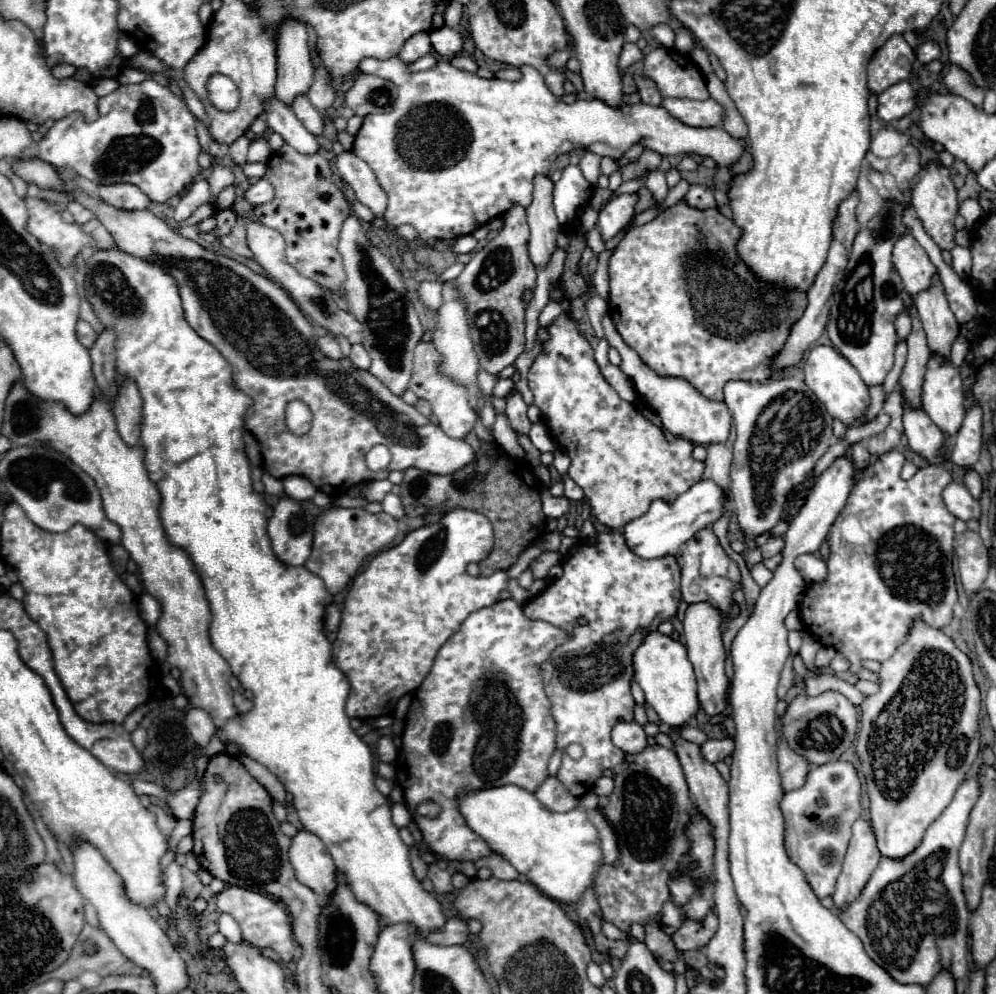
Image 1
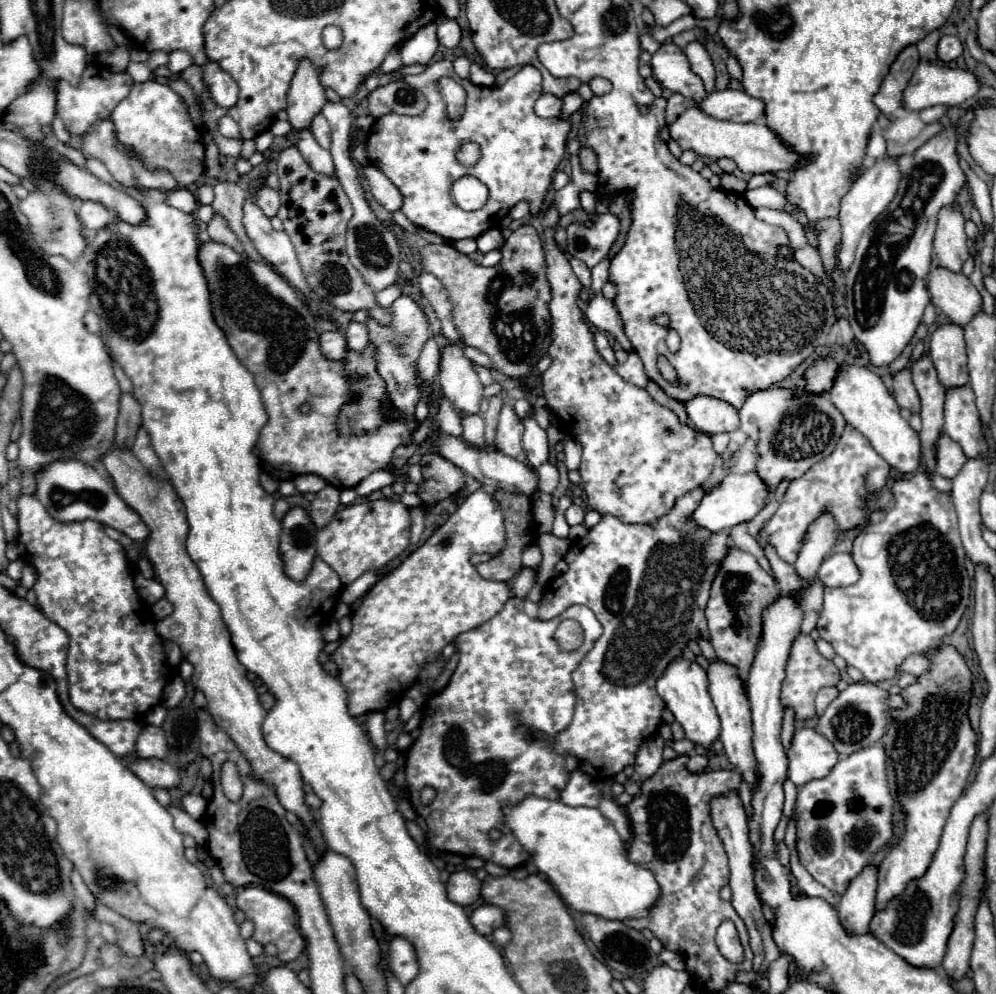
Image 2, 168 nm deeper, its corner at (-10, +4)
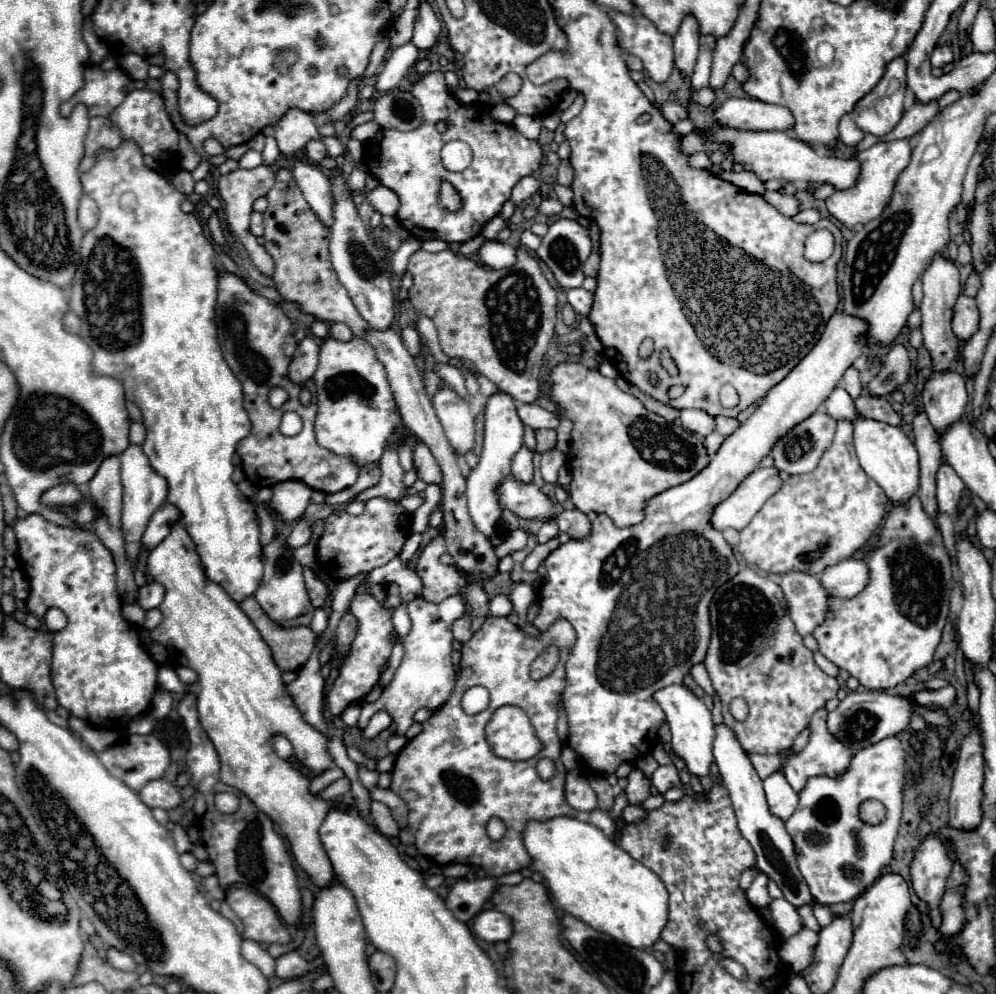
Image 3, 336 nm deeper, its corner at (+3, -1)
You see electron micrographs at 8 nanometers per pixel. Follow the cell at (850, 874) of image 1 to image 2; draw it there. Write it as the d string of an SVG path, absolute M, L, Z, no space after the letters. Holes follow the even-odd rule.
M868 863L864 871L852 879L848 891L842 895L836 911L842 925L852 933L866 933L876 905L876 871L874 863Z

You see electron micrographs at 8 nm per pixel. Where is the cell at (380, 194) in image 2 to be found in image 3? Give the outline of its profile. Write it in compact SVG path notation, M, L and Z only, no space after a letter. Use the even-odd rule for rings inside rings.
M383 184L377 186L375 190L367 192L365 196L373 204L373 208L377 212L381 212L383 216L395 216L397 210L399 210L399 196L391 188L387 188Z

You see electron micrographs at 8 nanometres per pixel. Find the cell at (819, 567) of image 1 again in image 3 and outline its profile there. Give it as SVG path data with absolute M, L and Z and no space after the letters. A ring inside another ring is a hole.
M849 558L835 566L829 566L823 572L823 576L819 576L819 580L831 596L851 598L863 592L863 588L867 586L867 576L869 572L867 572L865 560Z

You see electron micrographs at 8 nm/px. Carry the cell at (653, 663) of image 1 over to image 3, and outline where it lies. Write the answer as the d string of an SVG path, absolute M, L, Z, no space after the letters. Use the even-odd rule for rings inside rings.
M673 684L655 692L655 700L659 702L659 706L667 716L667 724L673 734L671 748L675 756L685 762L689 774L699 778L709 776L709 770L713 764L713 740L715 740L715 724L711 720L711 710L689 688L679 684Z

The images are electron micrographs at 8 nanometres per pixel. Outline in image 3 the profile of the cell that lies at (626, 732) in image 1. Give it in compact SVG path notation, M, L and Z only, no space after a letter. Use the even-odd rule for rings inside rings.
M633 770L627 778L629 778L629 784L625 788L627 800L633 806L641 806L641 802L651 794L651 784L641 770Z

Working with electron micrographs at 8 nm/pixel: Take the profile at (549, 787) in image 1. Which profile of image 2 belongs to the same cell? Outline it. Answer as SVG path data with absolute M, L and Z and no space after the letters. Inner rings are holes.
M574 771L570 775L566 787L560 791L560 801L570 807L580 807L580 805L598 807L600 791L596 789L596 783L588 775Z

